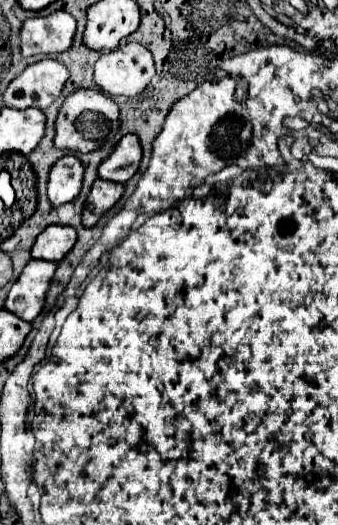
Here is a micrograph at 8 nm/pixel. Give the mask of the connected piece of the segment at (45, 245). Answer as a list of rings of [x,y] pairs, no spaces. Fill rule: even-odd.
[[[50,225],[38,235],[38,239],[32,247],[32,257],[44,259],[44,261],[60,261],[74,247],[76,239],[78,239],[78,235],[72,227]]]

